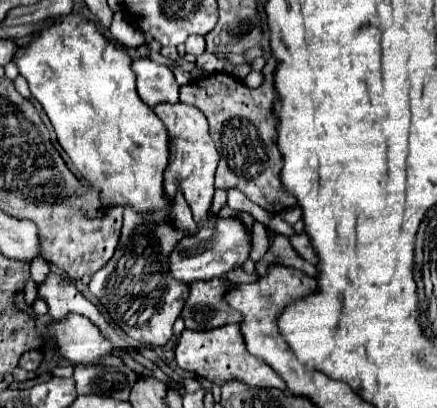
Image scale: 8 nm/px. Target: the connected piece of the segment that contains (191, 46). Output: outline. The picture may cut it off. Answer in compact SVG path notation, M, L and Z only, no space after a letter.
M191 36L191 38L187 38L185 48L187 48L189 54L199 56L199 54L205 50L205 40L203 40L203 36Z

